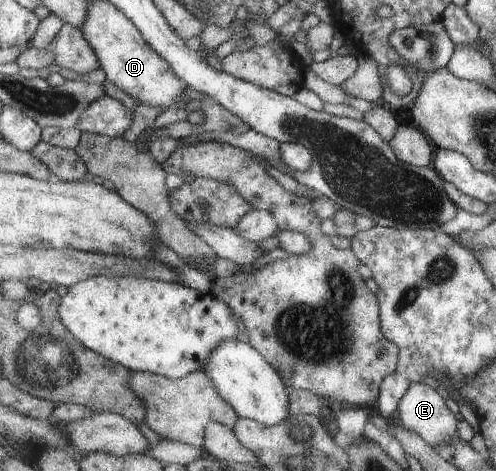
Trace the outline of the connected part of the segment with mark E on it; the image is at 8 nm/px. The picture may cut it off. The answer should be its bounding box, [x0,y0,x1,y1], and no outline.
[395,383,458,449]

